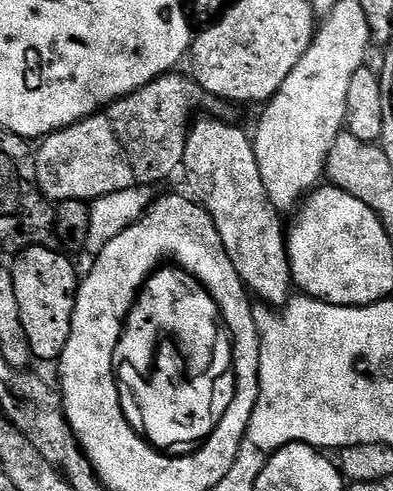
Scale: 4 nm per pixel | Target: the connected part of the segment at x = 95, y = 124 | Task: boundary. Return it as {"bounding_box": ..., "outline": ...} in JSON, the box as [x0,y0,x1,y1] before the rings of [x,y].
{"bounding_box":[34,75,204,202],"outline":[[[178,75],[157,76],[130,96],[45,137],[34,157],[42,195],[51,202],[93,202],[120,190],[150,188],[179,171],[194,111],[204,93],[189,75]]]}

